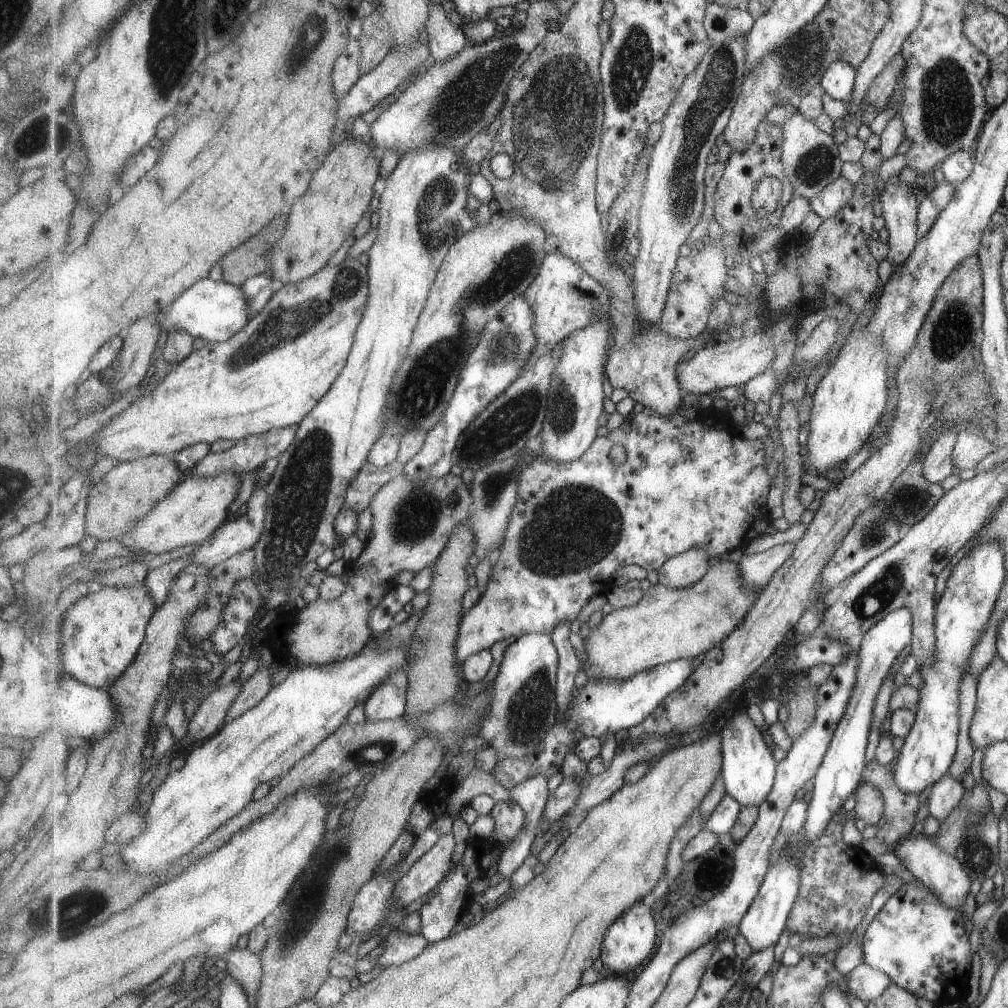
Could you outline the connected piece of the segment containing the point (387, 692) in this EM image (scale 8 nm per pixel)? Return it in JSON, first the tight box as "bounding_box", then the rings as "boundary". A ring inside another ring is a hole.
{"bounding_box":[364,670,410,723],"boundary":[[[400,670],[385,684],[381,684],[377,692],[373,692],[364,708],[367,723],[393,720],[406,715],[410,686],[407,674],[407,670]]]}

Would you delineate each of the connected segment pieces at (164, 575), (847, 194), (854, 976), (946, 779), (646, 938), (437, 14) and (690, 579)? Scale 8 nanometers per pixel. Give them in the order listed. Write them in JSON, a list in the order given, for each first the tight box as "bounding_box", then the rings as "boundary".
[{"bounding_box":[144,555,191,609],"boundary":[[[189,555],[186,558],[177,558],[147,574],[144,583],[149,594],[156,601],[157,609],[165,604],[165,600],[177,580],[177,576],[181,574],[181,570],[185,566],[189,565],[189,562],[191,562],[191,556]]]},{"bounding_box":[811,177,853,220],"boundary":[[[841,177],[829,184],[824,192],[811,201],[812,208],[822,220],[829,219],[837,216],[849,204],[852,197],[853,184]]]},{"bounding_box":[847,963,889,1001],"boundary":[[[865,963],[859,964],[857,968],[847,975],[849,978],[849,988],[859,1001],[875,1001],[881,996],[881,992],[889,986],[889,978],[881,971],[867,966]]]},{"bounding_box":[927,773,965,822],"boundary":[[[946,773],[929,790],[927,812],[931,817],[941,822],[959,804],[959,800],[964,794],[965,790],[962,784]]]},{"bounding_box":[601,902,657,976],"boundary":[[[643,902],[635,904],[625,916],[621,916],[608,930],[601,957],[604,970],[615,976],[627,974],[627,972],[631,972],[638,966],[641,966],[651,956],[655,946],[657,946],[655,916],[653,916],[651,908],[645,906]]]},{"bounding_box":[424,2,469,62],"boundary":[[[432,2],[424,33],[429,38],[431,56],[436,62],[449,60],[459,54],[469,42],[461,24],[455,24],[448,16],[447,5]]]},{"bounding_box":[659,544,713,588],"boundary":[[[699,544],[673,556],[659,572],[659,582],[670,588],[692,586],[703,579],[709,571],[709,560],[713,558],[707,548]]]}]

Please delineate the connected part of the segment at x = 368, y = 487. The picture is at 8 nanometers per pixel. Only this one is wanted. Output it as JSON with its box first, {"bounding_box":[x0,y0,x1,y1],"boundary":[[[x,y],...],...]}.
{"bounding_box":[344,460,405,515],"boundary":[[[367,460],[357,480],[354,480],[348,490],[344,508],[355,510],[357,515],[361,514],[366,508],[370,509],[375,494],[385,484],[389,483],[393,478],[403,475],[404,472],[405,464],[400,461],[393,462],[389,466],[379,467]]]}

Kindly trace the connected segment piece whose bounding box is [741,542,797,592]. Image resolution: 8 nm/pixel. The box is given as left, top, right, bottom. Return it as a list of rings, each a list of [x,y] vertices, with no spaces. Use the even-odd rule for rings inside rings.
[[[782,543],[759,554],[744,555],[741,576],[745,580],[745,588],[761,592],[771,583],[775,572],[791,558],[795,548],[797,543]]]

